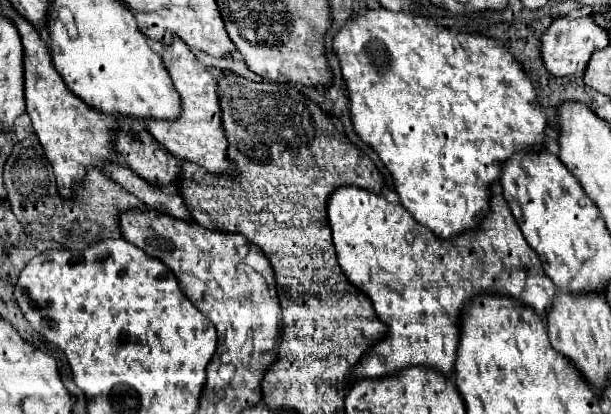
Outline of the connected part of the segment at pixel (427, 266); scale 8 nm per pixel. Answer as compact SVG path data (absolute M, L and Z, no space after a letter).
M499 184L493 186L491 210L485 214L481 226L449 240L439 240L429 228L421 226L401 204L391 204L383 196L355 186L337 188L329 196L327 214L341 270L353 286L361 288L371 298L377 316L389 328L387 336L377 342L371 352L361 358L361 366L351 372L355 378L385 378L411 366L433 368L445 378L449 378L457 360L455 356L461 332L459 316L467 300L481 294L511 296L513 300L533 308L543 318L557 298L555 284L545 276L537 252L525 242L509 210L509 204L501 196Z

